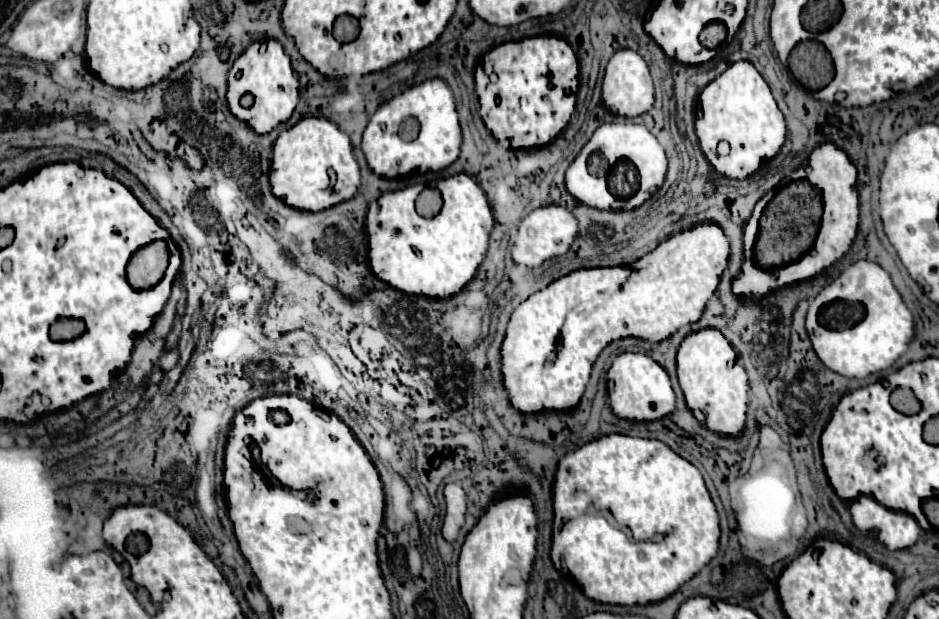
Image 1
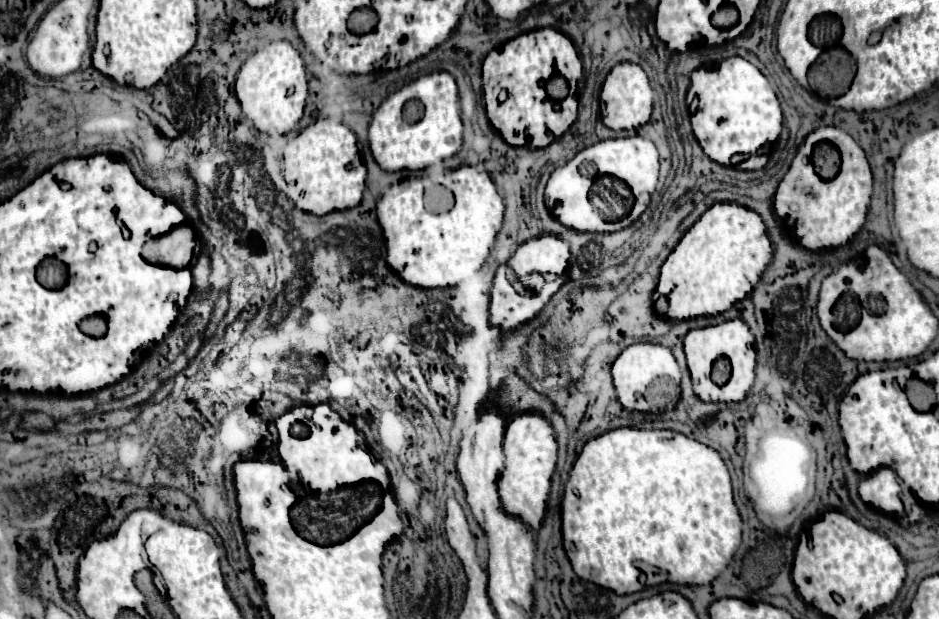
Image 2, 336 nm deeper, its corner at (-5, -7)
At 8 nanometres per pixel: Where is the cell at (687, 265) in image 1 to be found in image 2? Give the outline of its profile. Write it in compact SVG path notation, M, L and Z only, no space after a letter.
M716 203L712 205L680 239L680 243L674 247L674 251L668 255L660 269L658 285L652 293L652 301L666 297L668 303L668 313L662 317L656 313L660 319L680 319L680 321L690 321L698 317L714 317L724 311L728 311L736 301L744 299L754 283L760 279L764 273L766 265L770 263L772 257L772 245L770 239L766 237L764 223L758 213L740 207L738 203Z

